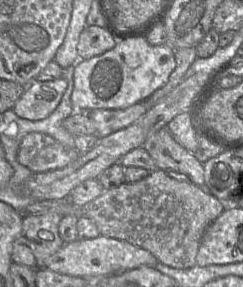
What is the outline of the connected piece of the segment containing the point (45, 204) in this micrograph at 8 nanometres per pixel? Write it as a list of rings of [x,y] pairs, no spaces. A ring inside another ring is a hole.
[[[157,169],[151,172],[149,176],[147,176],[146,178],[140,181],[134,183],[123,183],[118,187],[105,190],[99,197],[97,197],[91,202],[86,203],[83,206],[74,205],[69,201],[69,199],[53,199],[53,200],[35,201],[35,202],[36,203],[34,205],[27,207],[25,214],[40,215],[40,214],[51,213],[51,214],[58,214],[61,217],[64,216],[75,216],[76,218],[87,217],[94,222],[100,235],[108,238],[118,239],[126,243],[129,243],[135,247],[147,250],[156,257],[158,262],[177,269],[188,269],[196,266],[196,255],[199,249],[201,239],[206,229],[226,209],[224,204],[212,194],[205,193],[199,186],[196,186],[192,183],[186,183],[184,181],[172,178],[168,175],[167,172],[161,169]]]

